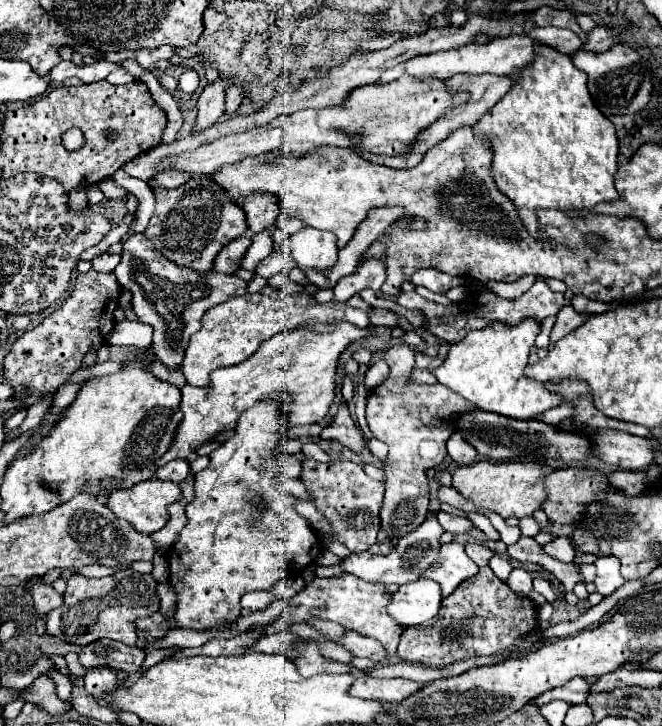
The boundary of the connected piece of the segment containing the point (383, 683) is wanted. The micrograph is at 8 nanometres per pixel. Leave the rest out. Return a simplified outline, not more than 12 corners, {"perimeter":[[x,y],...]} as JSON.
{"perimeter":[[368,678],[352,682],[350,694],[398,702],[420,686],[406,678]]}

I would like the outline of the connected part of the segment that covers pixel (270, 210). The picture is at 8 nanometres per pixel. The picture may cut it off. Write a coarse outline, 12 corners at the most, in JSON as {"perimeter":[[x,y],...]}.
{"perimeter":[[272,194],[242,204],[250,236],[270,228],[280,214]]}

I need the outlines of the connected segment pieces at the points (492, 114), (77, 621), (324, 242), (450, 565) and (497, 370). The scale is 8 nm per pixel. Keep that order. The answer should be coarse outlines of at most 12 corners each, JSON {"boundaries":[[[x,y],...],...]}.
{"boundaries":[[[536,46],[474,124],[530,234],[618,198],[614,124]],[[132,568],[74,574],[50,636],[138,644],[136,618],[160,608],[156,580]],[[302,228],[290,236],[298,268],[326,270],[338,258],[330,232]],[[458,542],[442,544],[422,578],[438,582],[446,598],[478,566]],[[490,326],[434,374],[480,410],[518,420],[562,404],[522,380],[540,330]]]}

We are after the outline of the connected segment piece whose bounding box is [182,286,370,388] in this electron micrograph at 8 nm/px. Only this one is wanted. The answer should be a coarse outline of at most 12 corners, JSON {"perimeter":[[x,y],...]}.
{"perimeter":[[264,286],[204,314],[186,348],[190,386],[248,360],[264,340],[310,322],[370,326],[358,294],[316,304]]}

